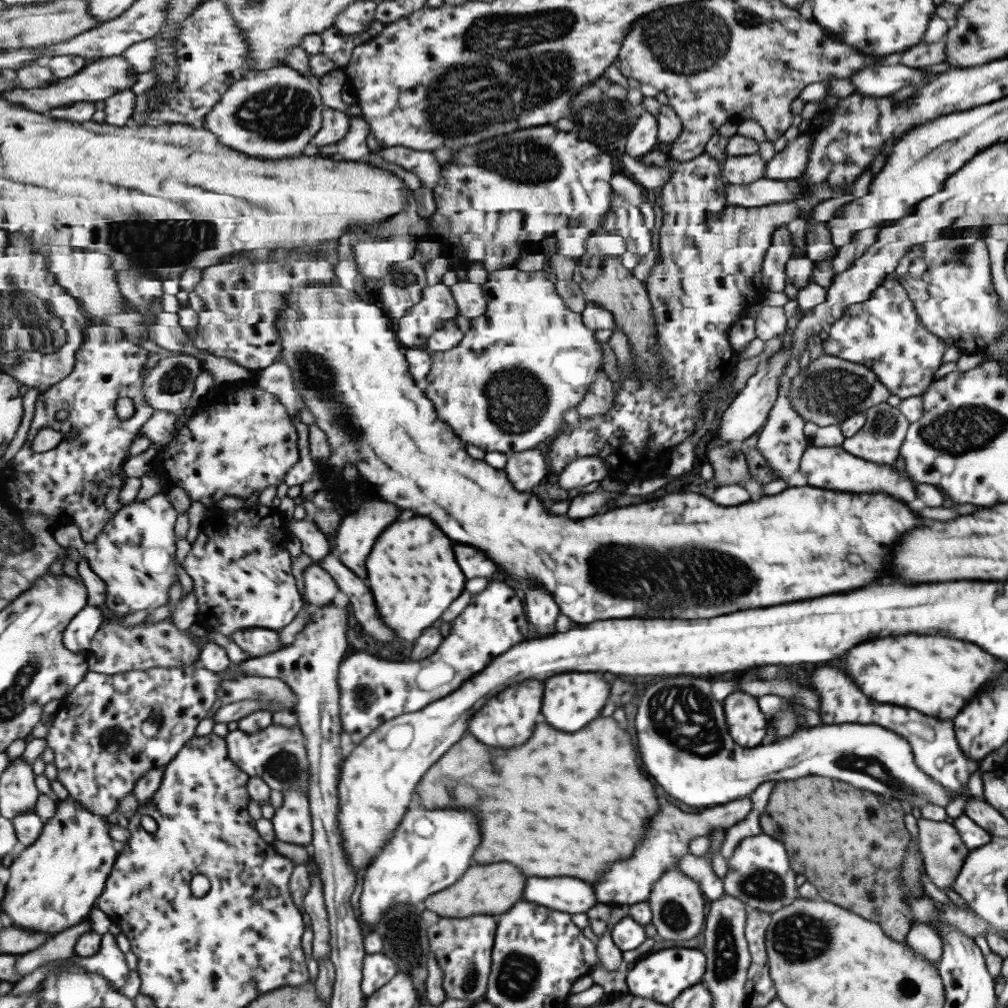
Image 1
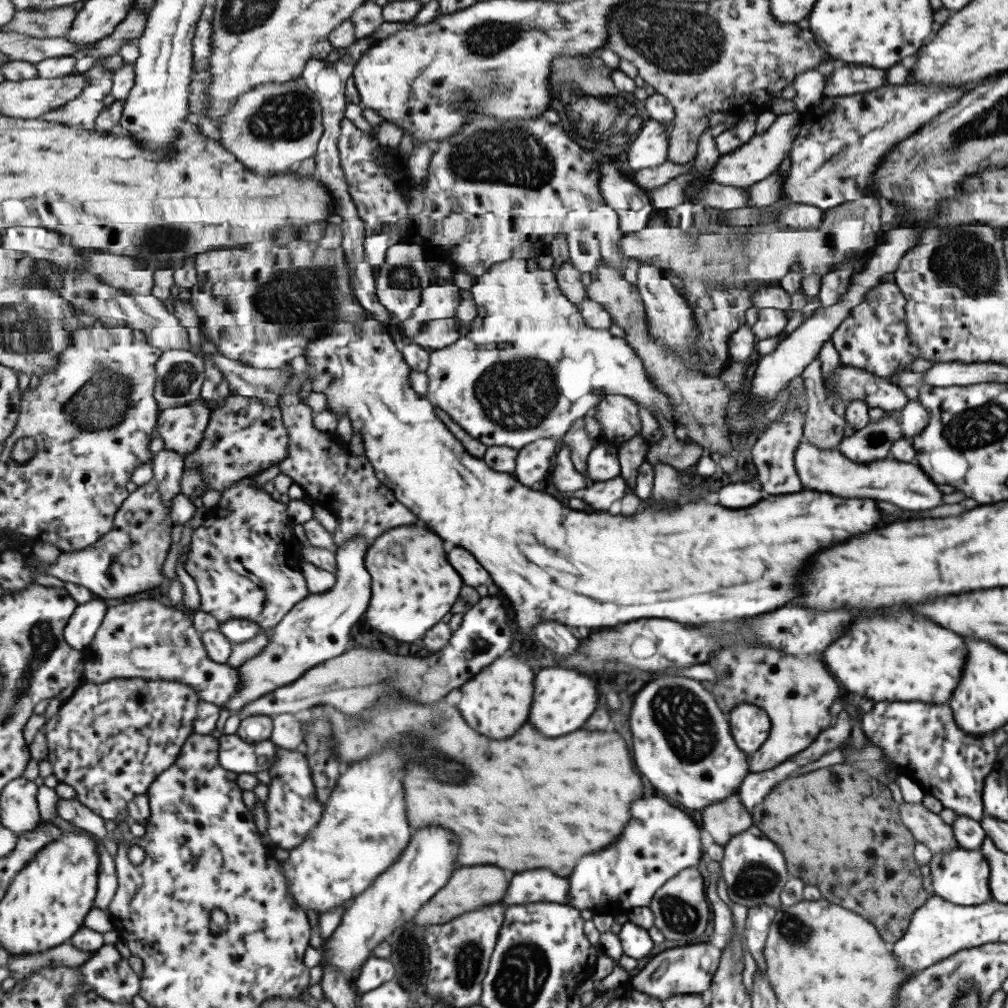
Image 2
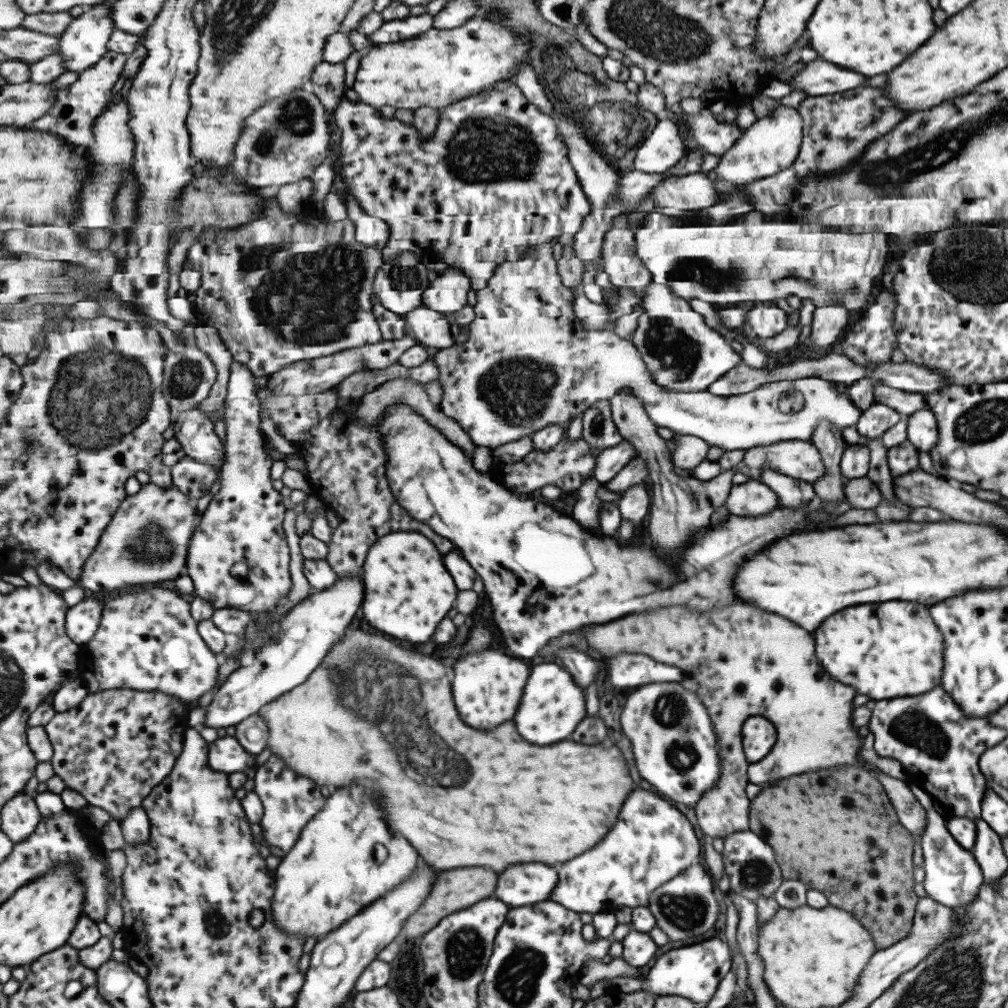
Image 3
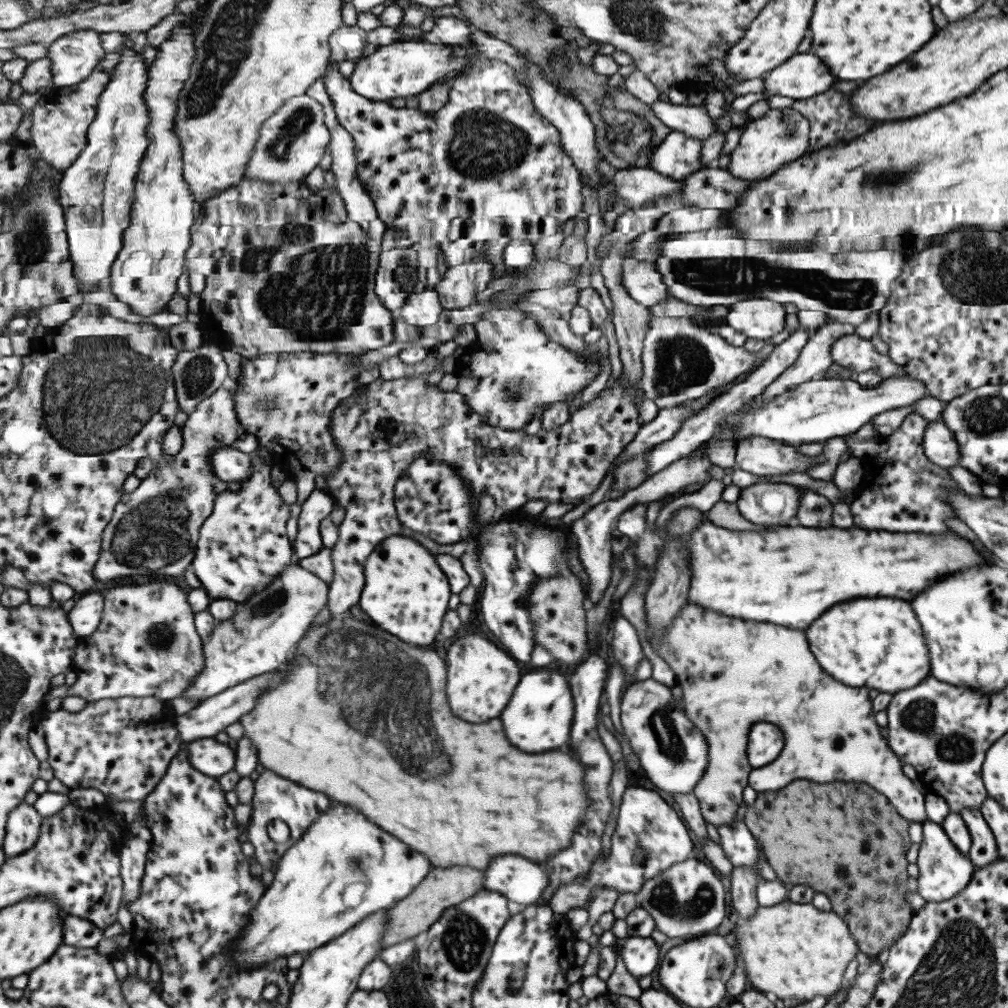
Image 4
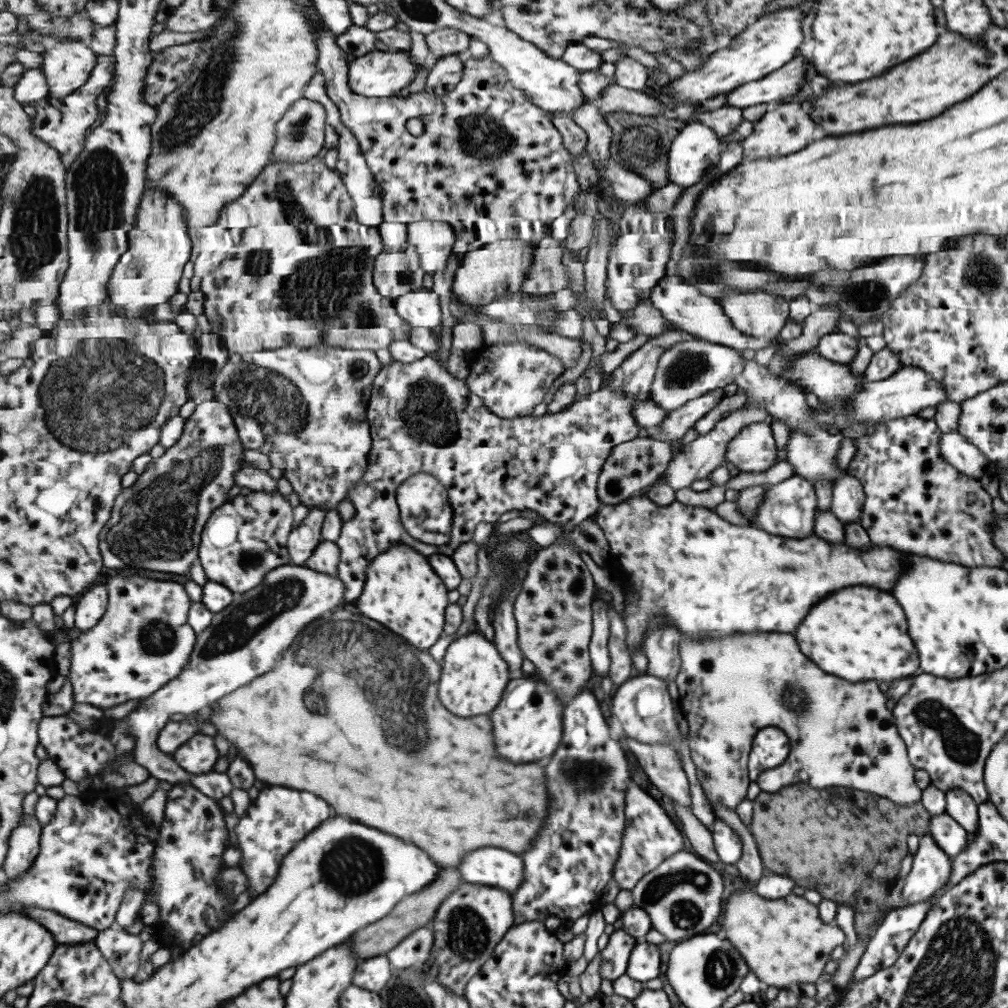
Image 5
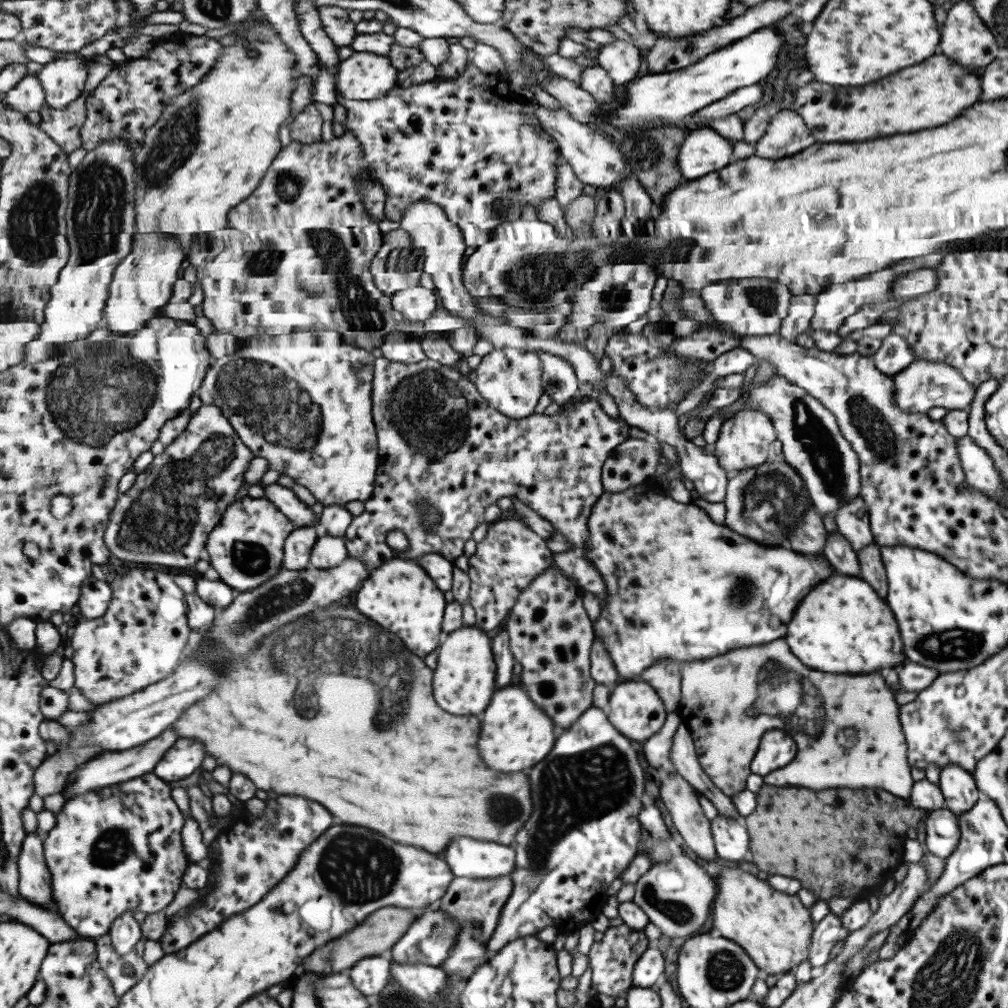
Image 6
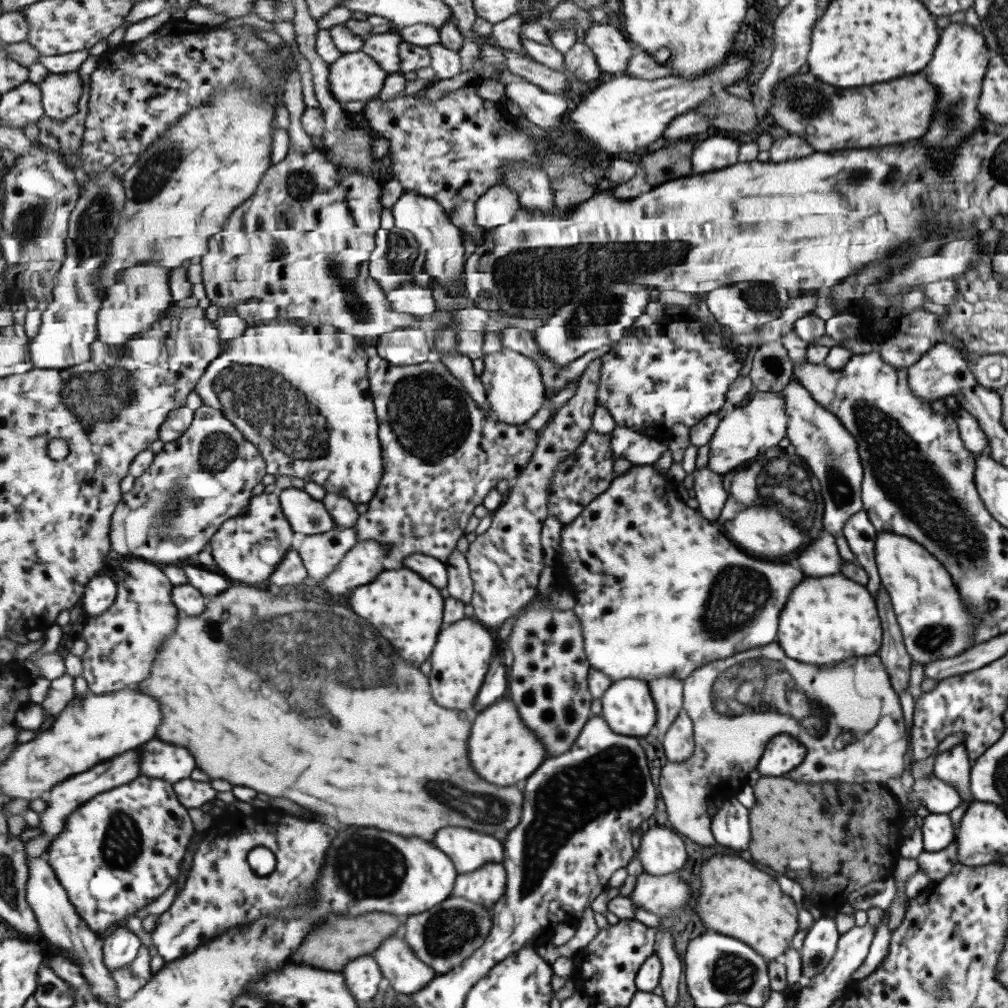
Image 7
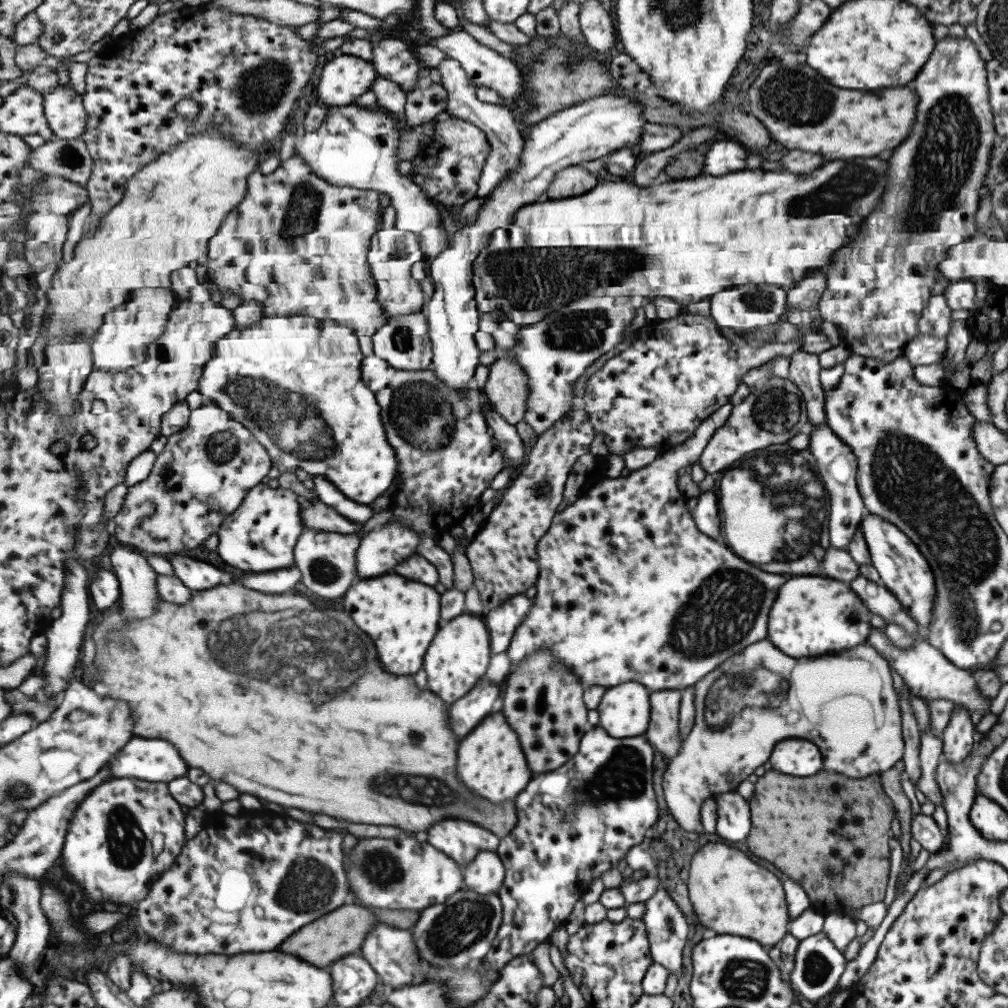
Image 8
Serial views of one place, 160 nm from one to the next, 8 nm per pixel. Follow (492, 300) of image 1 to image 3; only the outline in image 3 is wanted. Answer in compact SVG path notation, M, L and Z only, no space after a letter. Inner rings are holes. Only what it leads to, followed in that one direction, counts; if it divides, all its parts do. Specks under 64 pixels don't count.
M543 243L539 246L531 247L531 250L523 259L511 262L504 262L498 265L494 277L490 278L490 284L483 290L476 291L477 303L474 305L476 310L475 320L470 324L470 337L465 343L455 344L446 349L433 351L434 359L439 367L438 381L442 384L444 397L439 405L441 411L454 419L466 433L469 434L472 442L476 446L486 446L489 449L509 444L516 440L521 440L526 436L534 435L538 430L543 430L551 424L561 424L567 426L570 421L578 416L581 416L586 410L598 404L602 400L610 400L617 396L622 390L630 388L634 394L638 395L638 399L646 407L646 411L659 427L667 427L675 433L682 435L696 436L704 440L708 446L716 446L723 450L746 450L754 446L767 446L768 444L781 441L808 441L811 433L818 422L831 423L840 431L846 426L851 426L857 422L860 410L853 406L849 400L848 394L845 391L835 391L831 384L833 382L823 380L817 377L798 378L797 380L780 380L779 382L768 382L758 386L751 392L738 394L735 396L715 396L709 392L701 391L694 393L673 392L666 389L664 386L657 384L653 378L651 371L648 369L648 364L643 360L642 354L639 352L638 346L630 340L621 338L614 331L609 330L587 330L583 328L580 320L574 311L574 292L562 283L562 275L558 272L558 260L553 258L553 250L549 243Z

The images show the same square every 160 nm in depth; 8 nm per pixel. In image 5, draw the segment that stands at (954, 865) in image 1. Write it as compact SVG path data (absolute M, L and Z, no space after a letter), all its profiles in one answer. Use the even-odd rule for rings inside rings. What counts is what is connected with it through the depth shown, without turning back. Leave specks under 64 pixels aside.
M745 633L745 634L731 634L730 637L725 638L701 638L701 640L691 640L687 636L681 636L679 644L680 655L680 670L675 677L675 684L678 690L679 710L687 722L687 742L690 752L691 762L696 766L696 776L699 785L702 788L705 798L708 802L713 804L724 804L729 810L737 808L741 799L745 797L746 787L750 782L748 780L748 770L746 762L750 752L750 746L755 736L755 733L766 726L774 726L775 728L783 730L787 734L788 744L791 746L787 760L781 766L774 766L773 768L762 770L759 776L756 777L757 786L763 792L777 792L779 788L783 788L785 784L795 784L795 782L805 782L811 788L827 788L827 786L849 786L855 790L863 790L863 792L871 792L877 796L890 800L898 806L913 806L920 800L921 789L919 789L914 782L914 768L908 761L906 755L906 748L903 741L899 738L898 732L895 728L892 711L887 711L885 702L887 701L884 694L877 688L877 682L843 682L831 674L823 674L814 662L807 660L797 644L795 638L791 634L785 633Z

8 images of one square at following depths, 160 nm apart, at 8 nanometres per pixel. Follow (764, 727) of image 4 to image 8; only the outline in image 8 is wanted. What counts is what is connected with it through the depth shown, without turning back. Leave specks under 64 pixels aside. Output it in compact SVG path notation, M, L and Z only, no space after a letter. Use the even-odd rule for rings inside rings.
M797 738L776 742L768 756L771 770L789 776L811 776L822 770L822 754L805 740Z

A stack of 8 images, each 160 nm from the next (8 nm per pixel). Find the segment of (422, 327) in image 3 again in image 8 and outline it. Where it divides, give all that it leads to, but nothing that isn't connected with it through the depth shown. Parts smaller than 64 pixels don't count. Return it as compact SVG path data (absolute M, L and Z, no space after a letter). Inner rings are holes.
M414 278L378 280L378 302L392 317L424 311L425 292Z

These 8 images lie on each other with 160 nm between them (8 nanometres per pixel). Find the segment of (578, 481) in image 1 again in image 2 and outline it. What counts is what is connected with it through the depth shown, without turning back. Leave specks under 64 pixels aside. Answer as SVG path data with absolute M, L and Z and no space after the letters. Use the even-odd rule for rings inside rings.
M603 442L594 447L586 466L590 484L613 480L622 475L619 446L611 442Z

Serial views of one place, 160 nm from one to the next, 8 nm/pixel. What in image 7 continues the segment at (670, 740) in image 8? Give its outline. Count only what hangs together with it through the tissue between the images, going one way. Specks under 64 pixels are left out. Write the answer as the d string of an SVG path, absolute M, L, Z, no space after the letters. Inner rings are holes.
M659 677L658 680L648 681L648 683L658 706L656 728L663 736L682 711L682 681L675 677Z

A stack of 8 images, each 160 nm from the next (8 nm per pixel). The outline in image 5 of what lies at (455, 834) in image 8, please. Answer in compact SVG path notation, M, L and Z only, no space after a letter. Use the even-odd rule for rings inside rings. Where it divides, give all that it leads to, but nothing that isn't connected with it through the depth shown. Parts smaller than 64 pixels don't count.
M481 848L469 854L459 870L464 882L491 884L513 894L526 879L525 867L523 856L503 848Z

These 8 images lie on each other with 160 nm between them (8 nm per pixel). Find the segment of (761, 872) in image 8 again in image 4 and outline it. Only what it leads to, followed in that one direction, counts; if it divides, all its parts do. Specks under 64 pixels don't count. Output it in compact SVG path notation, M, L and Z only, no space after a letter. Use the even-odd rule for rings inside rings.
M787 898L771 906L758 906L748 920L735 924L730 938L753 989L771 998L783 1001L797 999L802 1004L807 1004L817 995L827 998L837 993L841 989L845 966L855 958L858 951L856 940L838 914L832 910L817 910L811 903L795 904Z

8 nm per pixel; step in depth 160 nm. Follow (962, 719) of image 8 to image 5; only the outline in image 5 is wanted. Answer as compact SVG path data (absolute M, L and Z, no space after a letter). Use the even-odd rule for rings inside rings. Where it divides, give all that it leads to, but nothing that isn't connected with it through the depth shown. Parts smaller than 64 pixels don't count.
M951 788L944 793L945 810L951 818L967 831L973 834L976 831L978 814L973 799L960 788Z

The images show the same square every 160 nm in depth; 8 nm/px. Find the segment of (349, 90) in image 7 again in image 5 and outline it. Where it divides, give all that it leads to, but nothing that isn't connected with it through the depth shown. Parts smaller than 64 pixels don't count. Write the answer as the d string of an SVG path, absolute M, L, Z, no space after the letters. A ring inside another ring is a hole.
M375 50L363 57L357 57L350 64L350 86L357 95L371 98L397 97L399 92L411 86L422 65L413 64L407 51L389 50L381 52Z

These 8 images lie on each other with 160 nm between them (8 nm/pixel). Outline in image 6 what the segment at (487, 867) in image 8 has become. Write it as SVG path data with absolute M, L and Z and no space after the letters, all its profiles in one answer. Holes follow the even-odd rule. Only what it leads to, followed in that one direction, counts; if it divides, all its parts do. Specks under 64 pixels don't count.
M511 874L497 878L454 878L439 907L440 910L448 912L454 918L454 922L460 924L460 933L456 938L458 941L452 948L451 956L440 966L446 970L448 977L453 977L454 974L460 974L467 979L473 977L486 958L489 941L496 933L503 909L506 908L513 892L514 879Z

